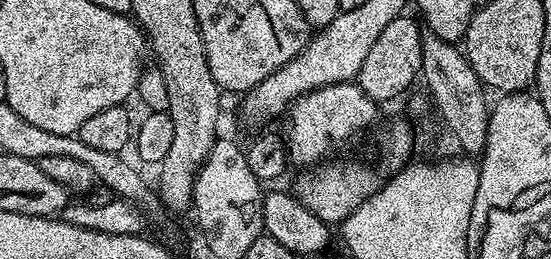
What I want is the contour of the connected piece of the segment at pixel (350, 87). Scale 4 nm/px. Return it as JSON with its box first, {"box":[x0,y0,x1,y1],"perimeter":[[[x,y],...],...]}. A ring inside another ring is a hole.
{"box":[290,81,378,167],"perimeter":[[[347,81],[346,83],[338,83],[330,87],[322,87],[315,89],[309,93],[305,93],[303,97],[299,97],[297,101],[292,102],[290,110],[290,118],[292,117],[292,145],[290,141],[290,161],[293,166],[312,167],[317,163],[323,162],[324,157],[331,149],[340,149],[347,141],[352,141],[359,135],[363,129],[371,127],[376,119],[378,105],[373,101],[370,95],[366,95],[365,91],[357,83]]]}

